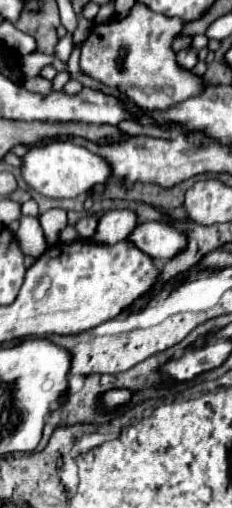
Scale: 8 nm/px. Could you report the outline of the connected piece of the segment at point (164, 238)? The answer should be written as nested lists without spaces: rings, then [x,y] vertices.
[[[160,221],[138,225],[128,239],[156,261],[168,261],[172,255],[180,253],[180,247],[184,247],[184,233]]]

